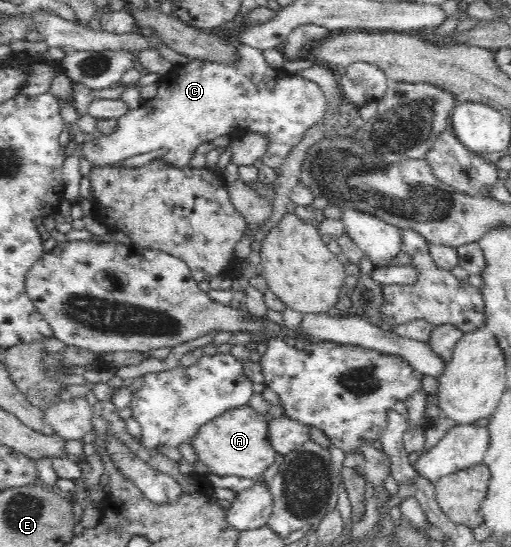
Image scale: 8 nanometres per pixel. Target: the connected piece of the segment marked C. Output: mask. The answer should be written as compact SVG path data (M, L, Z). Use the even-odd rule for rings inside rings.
M246 50L242 63L234 66L226 66L218 63L200 62L190 60L185 64L175 64L157 82L157 94L151 99L144 100L137 109L128 109L128 112L117 118L117 127L112 134L102 135L100 138L84 143L80 148L82 160L91 167L118 166L119 162L128 160L133 156L140 156L162 148L169 152L159 158L159 161L180 169L190 162L190 158L196 153L196 148L204 143L210 143L214 138L228 136L231 140L242 140L244 136L258 135L266 142L266 149L262 156L264 165L277 174L282 174L284 166L288 164L288 158L294 148L300 146L300 142L306 138L306 134L322 124L328 114L334 114L334 124L324 139L349 140L360 134L360 128L364 128L365 120L361 119L360 106L348 99L342 93L336 106L330 104L328 96L322 88L312 80L289 73L284 68L271 68L259 51Z

